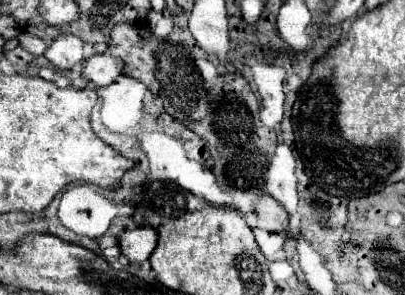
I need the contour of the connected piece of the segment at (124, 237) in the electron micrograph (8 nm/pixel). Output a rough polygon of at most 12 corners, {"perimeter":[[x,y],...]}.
{"perimeter":[[151,226],[125,230],[119,248],[131,264],[145,262],[157,246]]}

